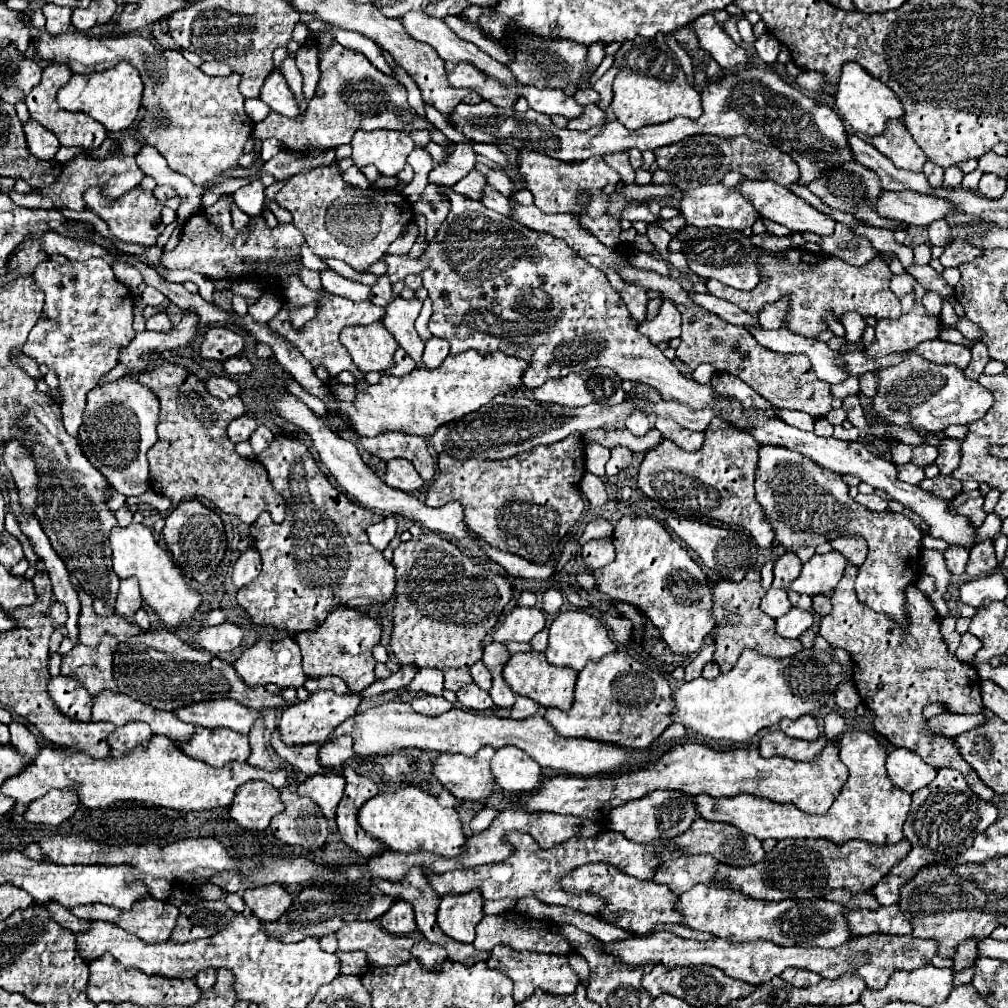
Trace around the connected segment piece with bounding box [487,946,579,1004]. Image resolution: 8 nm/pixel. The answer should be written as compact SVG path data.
M495 946L491 950L491 958L487 960L487 966L493 970L503 972L513 980L513 1000L519 1004L525 998L529 998L537 988L549 992L549 994L559 994L559 996L569 996L575 992L579 984L579 976L575 976L575 970L567 964L567 956L559 954L539 954L539 952L517 952L509 946Z

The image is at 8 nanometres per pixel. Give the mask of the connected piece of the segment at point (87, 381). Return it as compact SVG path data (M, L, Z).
M103 258L65 264L47 260L37 264L33 280L47 296L41 318L23 344L23 354L57 374L63 424L71 436L77 436L85 394L99 384L101 376L117 366L119 352L127 348L137 334L133 330L133 294L115 278Z

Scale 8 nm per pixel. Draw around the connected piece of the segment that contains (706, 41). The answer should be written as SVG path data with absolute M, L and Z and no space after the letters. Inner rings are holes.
M703 14L697 20L689 24L699 40L699 48L709 52L711 58L721 66L721 68L733 68L735 64L747 64L747 52L737 46L725 30L717 24L717 20L711 14Z

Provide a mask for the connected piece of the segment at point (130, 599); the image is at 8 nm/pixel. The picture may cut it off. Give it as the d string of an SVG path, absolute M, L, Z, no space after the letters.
M121 580L115 612L121 616L133 616L141 606L143 606L143 600L139 596L139 582L137 580Z

